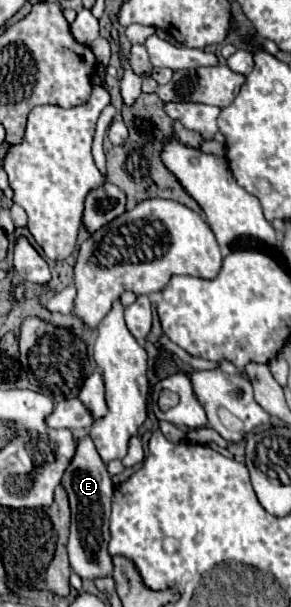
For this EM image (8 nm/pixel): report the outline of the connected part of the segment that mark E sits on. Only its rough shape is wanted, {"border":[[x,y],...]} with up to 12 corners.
{"border":[[90,435],[62,485],[70,499],[70,567],[112,575],[112,479]]}

